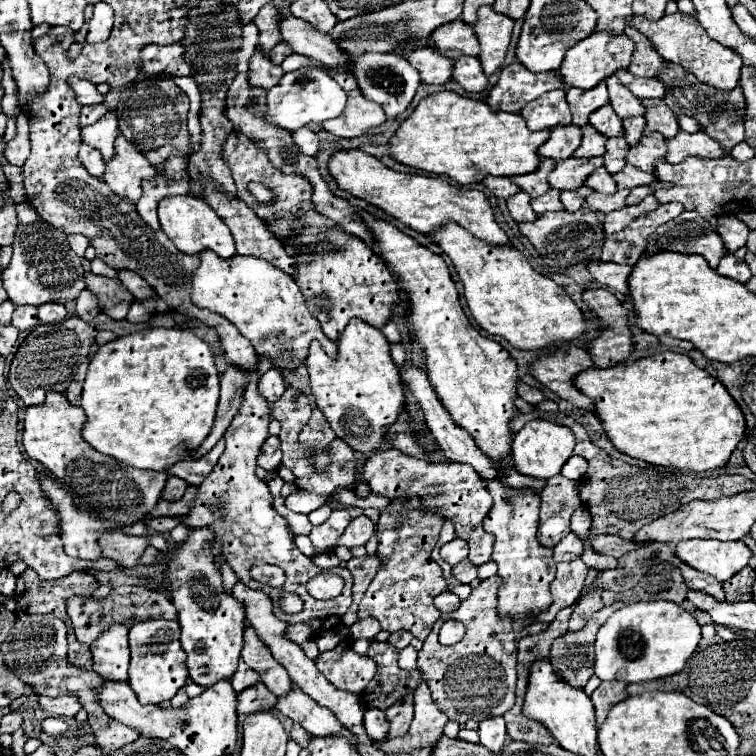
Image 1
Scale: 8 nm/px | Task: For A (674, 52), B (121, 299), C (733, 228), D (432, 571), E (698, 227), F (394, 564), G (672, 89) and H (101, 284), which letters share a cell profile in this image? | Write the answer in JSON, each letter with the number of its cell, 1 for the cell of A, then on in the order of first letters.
{"A":1,"B":2,"C":3,"D":4,"E":5,"F":4,"G":6,"H":2}

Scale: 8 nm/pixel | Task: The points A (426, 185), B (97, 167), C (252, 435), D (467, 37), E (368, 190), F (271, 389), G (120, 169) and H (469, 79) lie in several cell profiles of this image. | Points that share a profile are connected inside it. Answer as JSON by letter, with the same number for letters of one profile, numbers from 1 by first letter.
{"A":1,"B":2,"C":3,"D":4,"E":1,"F":5,"G":6,"H":7}

